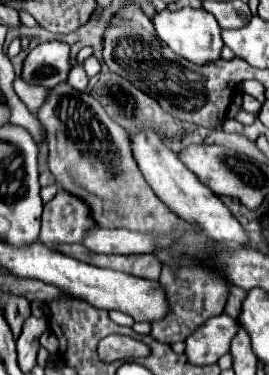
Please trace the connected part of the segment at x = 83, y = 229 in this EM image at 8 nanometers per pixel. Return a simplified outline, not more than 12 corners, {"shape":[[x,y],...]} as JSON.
{"shape":[[59,189],[43,207],[39,241],[57,249],[83,242],[87,205]]}

